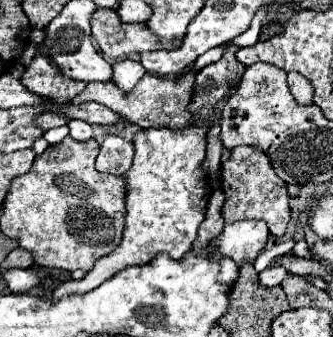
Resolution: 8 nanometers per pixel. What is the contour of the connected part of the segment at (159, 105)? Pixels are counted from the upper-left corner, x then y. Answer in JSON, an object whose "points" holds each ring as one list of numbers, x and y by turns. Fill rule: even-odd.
{"points":[[188,72,182,80,166,80,160,76,144,74,142,80,134,86,130,94,124,94,118,90,114,82,88,82,86,88,74,98,78,102,100,102,108,108,112,108,116,114,120,114,124,120,138,124,140,128,158,128,158,126,168,126,168,128,184,128,190,124,190,112,186,110,190,98,192,98,192,82,194,74]]}

